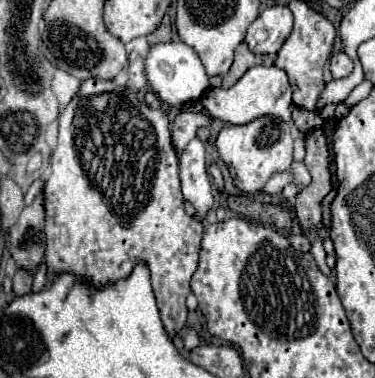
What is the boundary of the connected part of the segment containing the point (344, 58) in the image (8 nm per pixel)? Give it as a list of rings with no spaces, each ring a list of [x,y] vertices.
[[[338,51],[330,57],[330,73],[332,73],[334,79],[348,77],[352,73],[352,69],[354,69],[354,63],[344,51]]]

